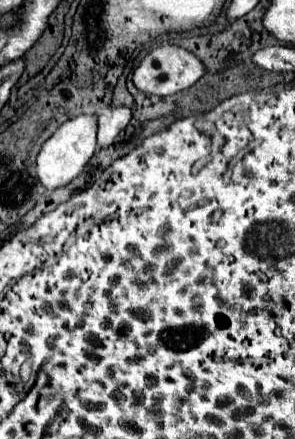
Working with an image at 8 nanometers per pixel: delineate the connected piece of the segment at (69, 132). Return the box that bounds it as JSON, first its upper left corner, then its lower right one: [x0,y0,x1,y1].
[36,115,96,191]

